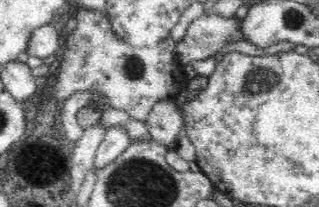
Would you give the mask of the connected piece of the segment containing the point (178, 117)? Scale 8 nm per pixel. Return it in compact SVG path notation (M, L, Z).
M165 98L154 105L145 121L145 126L152 141L168 150L174 150L174 145L184 129L184 118L173 100Z

